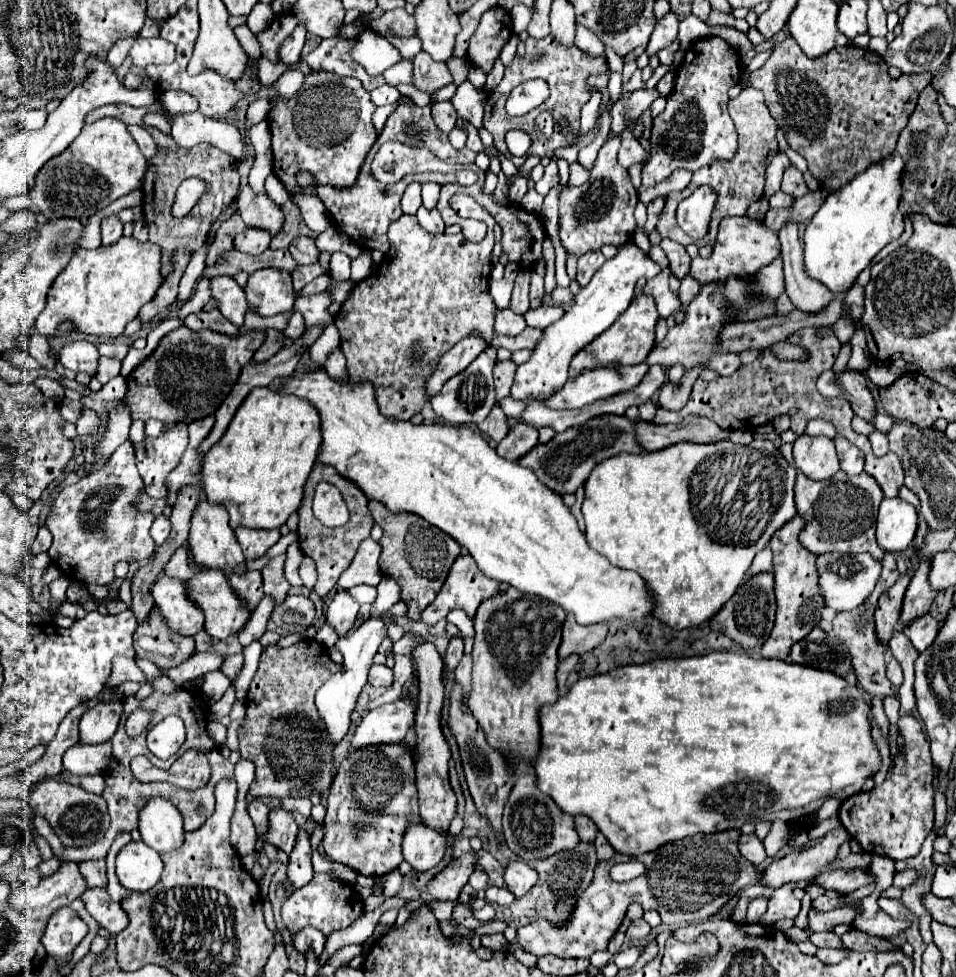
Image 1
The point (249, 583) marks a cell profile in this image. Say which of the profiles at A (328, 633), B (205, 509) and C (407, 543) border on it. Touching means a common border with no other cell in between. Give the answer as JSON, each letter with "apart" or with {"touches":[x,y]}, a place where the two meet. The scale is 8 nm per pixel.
{"A":"apart","B":{"touches":[236,572]},"C":"apart"}

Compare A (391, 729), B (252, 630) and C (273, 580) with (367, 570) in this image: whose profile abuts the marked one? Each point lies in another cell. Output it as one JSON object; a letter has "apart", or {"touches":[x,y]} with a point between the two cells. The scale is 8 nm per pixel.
{"A":"apart","B":"apart","C":"apart"}

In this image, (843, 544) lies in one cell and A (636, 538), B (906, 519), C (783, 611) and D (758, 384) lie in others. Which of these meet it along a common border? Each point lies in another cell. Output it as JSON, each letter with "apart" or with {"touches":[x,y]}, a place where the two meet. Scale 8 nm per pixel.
{"A":{"touches":[794,493]},"B":{"touches":[876,525]},"C":{"touches":[801,532]},"D":{"touches":[877,482]}}

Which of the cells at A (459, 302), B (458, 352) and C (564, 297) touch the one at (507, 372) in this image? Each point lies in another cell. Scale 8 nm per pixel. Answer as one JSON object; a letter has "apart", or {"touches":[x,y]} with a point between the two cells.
{"A":"apart","B":"apart","C":"apart"}

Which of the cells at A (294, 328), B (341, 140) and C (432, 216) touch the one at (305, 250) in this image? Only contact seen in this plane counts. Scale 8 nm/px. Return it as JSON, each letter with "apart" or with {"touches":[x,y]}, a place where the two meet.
{"A":"apart","B":"apart","C":"apart"}

